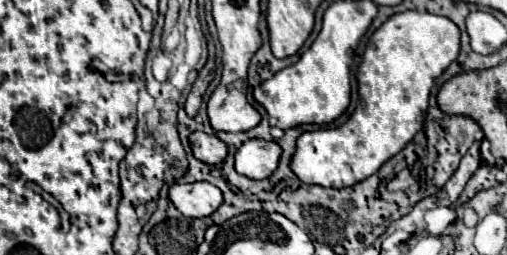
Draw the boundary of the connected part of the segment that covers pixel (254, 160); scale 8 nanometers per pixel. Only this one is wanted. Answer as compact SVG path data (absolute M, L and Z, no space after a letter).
M250 139L236 153L236 171L250 179L270 177L280 161L282 149L276 141Z

